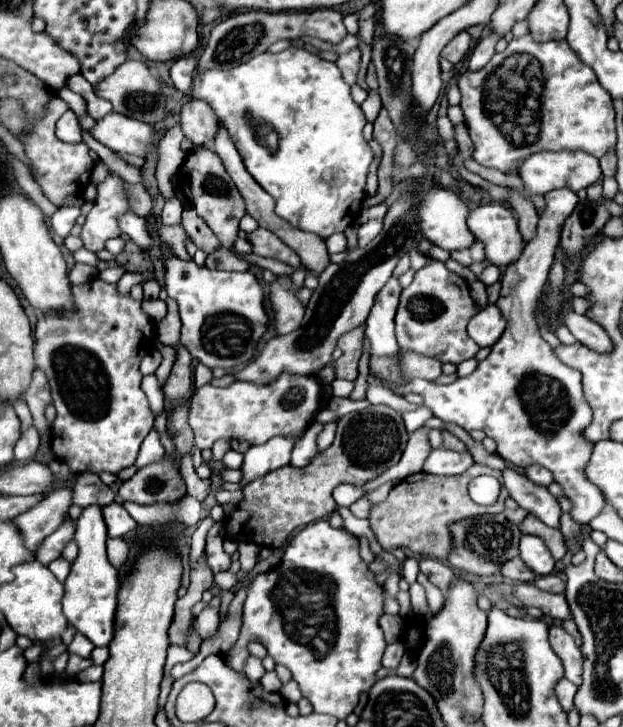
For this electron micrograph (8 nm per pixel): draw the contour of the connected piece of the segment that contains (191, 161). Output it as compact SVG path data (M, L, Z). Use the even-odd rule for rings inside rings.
M194 146L184 164L178 170L178 184L180 190L184 194L184 198L196 208L198 216L204 218L204 222L210 226L210 230L218 236L220 240L220 248L214 250L212 254L208 254L206 258L206 266L208 268L216 268L216 270L248 270L250 262L236 256L232 252L232 242L238 236L238 224L242 220L242 216L246 214L246 206L244 206L244 198L240 196L236 184L232 182L232 178L228 176L222 160L218 158L218 154L206 146Z

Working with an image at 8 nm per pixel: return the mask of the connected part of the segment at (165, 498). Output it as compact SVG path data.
M166 456L164 462L156 462L140 468L130 480L120 486L120 498L136 504L176 502L186 494L186 482L180 476L178 466Z

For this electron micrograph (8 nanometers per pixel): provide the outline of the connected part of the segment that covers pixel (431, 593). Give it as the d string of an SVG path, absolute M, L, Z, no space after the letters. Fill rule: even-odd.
M422 572L418 574L418 582L424 586L424 590L426 590L426 598L428 598L428 606L430 606L430 610L432 612L438 612L440 608L442 608L442 604L444 604L444 594L442 594L442 590L438 590Z

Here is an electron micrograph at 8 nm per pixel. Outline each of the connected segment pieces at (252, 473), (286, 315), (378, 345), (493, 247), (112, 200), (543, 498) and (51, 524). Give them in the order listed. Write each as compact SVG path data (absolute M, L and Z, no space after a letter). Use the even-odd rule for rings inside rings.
M278 436L276 440L268 440L268 444L262 446L250 446L248 452L244 454L244 464L242 464L242 480L240 486L250 484L256 478L262 478L264 474L286 466L290 462L290 452L296 440L284 440Z
M278 278L278 282L270 286L270 300L276 312L274 318L278 334L294 332L304 318L304 306L298 302L296 290L298 288L292 284L290 278Z
M390 278L388 284L376 294L372 312L366 320L366 338L370 340L372 356L394 356L398 352L398 342L394 336L394 314L400 298L400 284Z
M500 202L474 208L468 216L468 228L484 244L486 260L494 266L516 262L526 246L512 210Z
M110 172L108 178L98 186L94 208L86 216L86 222L82 224L82 232L80 232L84 248L98 252L104 248L104 242L108 238L120 236L118 216L130 210L122 184L124 180L118 174Z
M506 468L502 474L504 474L504 486L510 492L510 498L520 508L538 516L544 524L552 528L560 528L560 514L562 514L560 504L544 486L534 484L524 474L518 474L512 468Z
M62 488L50 492L42 502L38 502L36 506L28 508L24 514L12 520L24 538L24 546L30 552L36 552L42 540L48 538L64 522L70 504L72 504L72 490Z

